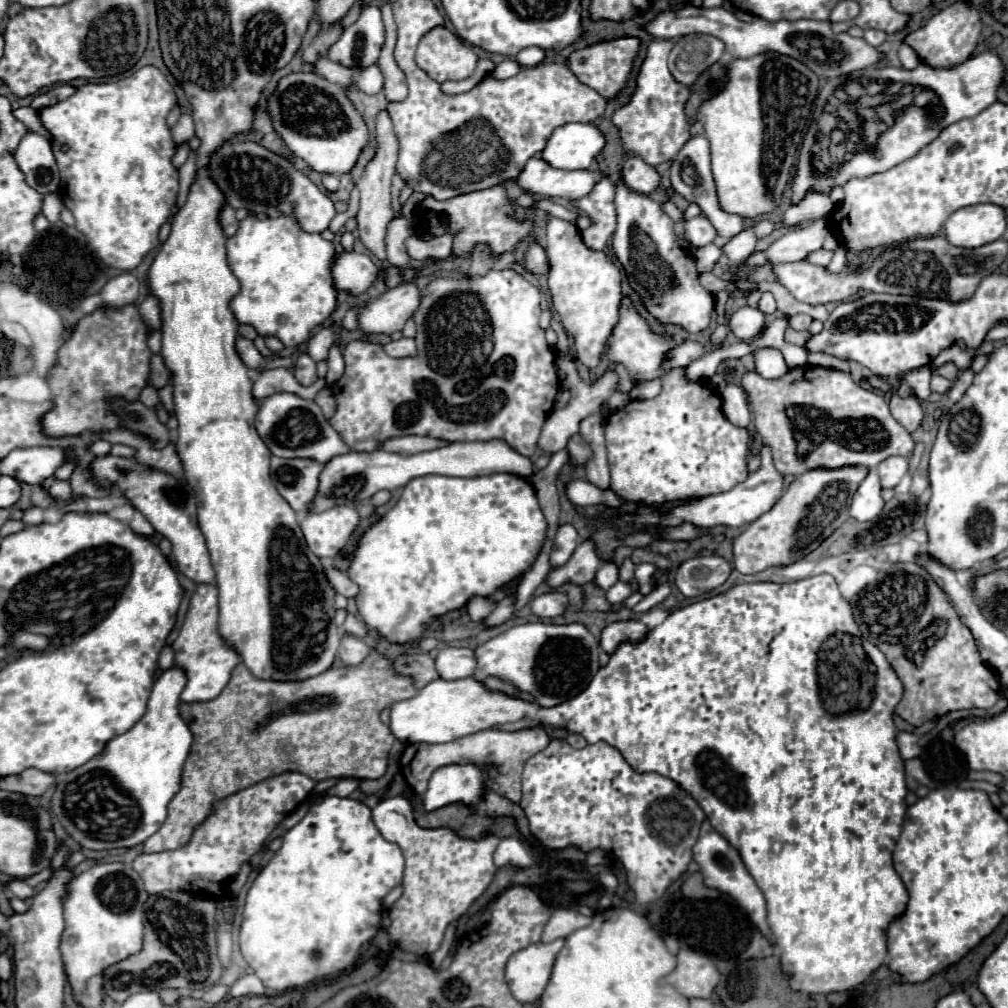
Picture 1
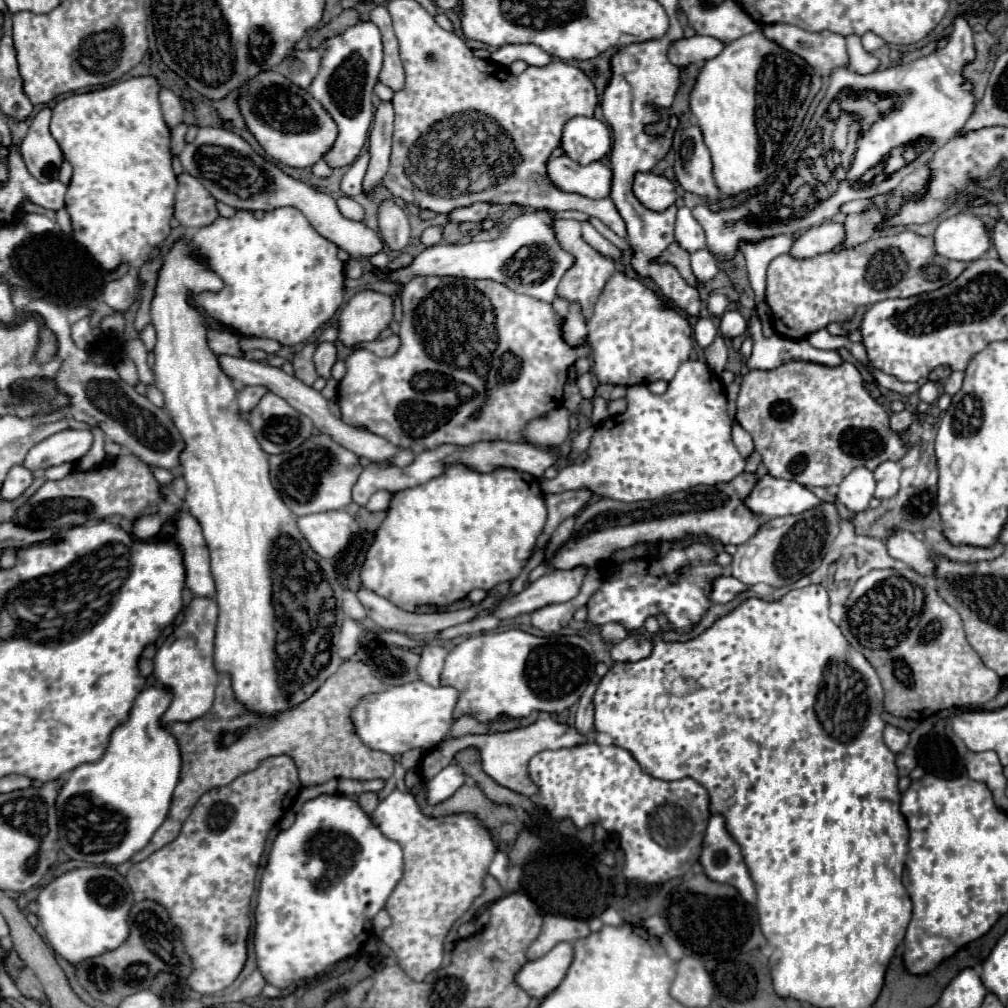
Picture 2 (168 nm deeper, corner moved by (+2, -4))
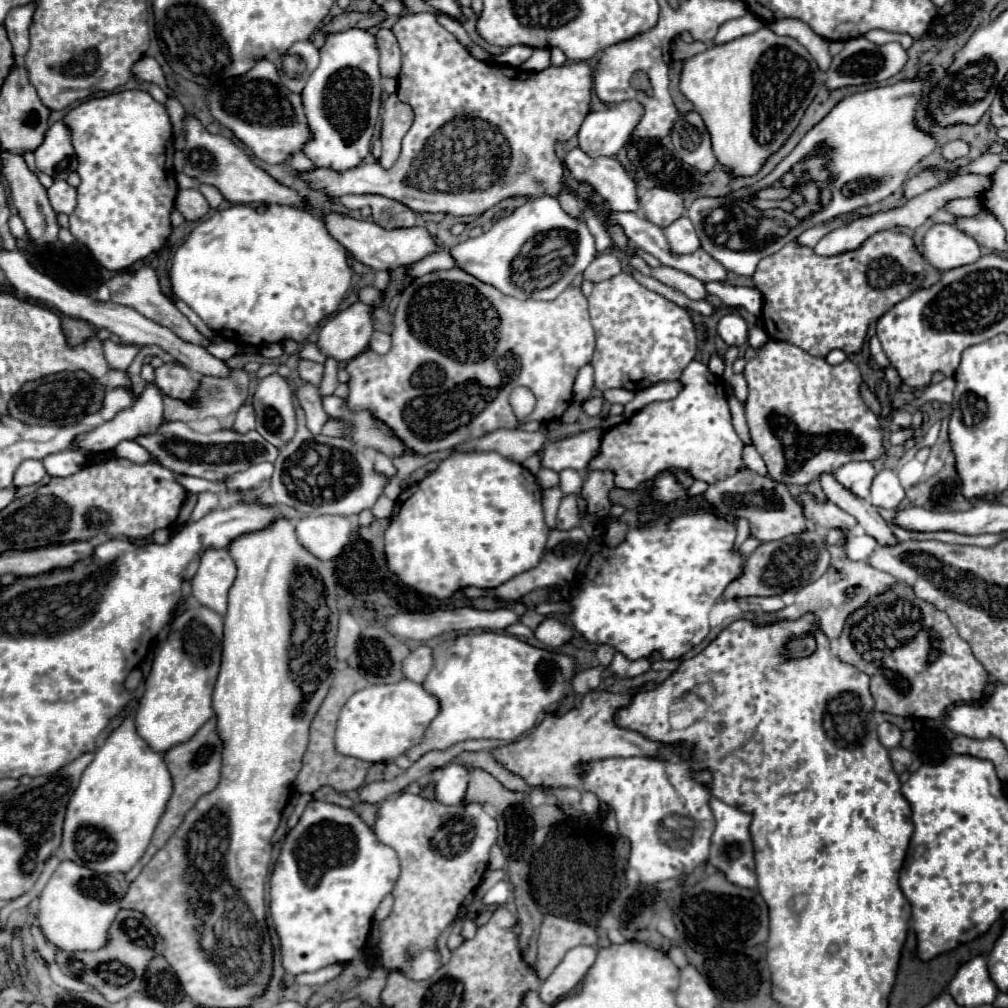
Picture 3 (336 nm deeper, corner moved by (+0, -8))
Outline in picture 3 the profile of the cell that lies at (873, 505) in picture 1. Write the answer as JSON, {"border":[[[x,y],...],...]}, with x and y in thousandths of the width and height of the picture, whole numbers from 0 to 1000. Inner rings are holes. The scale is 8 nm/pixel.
{"border":[[[842,457],[828,467],[828,475],[854,495],[862,493],[862,485],[870,467],[862,457]]]}

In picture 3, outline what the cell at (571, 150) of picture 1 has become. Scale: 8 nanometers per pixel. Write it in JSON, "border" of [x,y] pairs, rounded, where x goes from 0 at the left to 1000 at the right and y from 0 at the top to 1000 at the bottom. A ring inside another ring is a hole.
{"border":[[[618,100],[612,102],[608,106],[602,106],[598,110],[586,110],[576,128],[574,128],[574,148],[580,148],[580,152],[584,152],[584,156],[594,156],[594,154],[604,154],[608,156],[616,146],[620,146],[624,142],[624,136],[628,132],[628,128],[632,126],[632,122],[638,116],[638,104],[634,100]]]}

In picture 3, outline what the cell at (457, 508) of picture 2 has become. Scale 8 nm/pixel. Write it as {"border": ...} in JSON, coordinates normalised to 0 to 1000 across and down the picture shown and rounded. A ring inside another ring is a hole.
{"border":[[[451,449],[439,455],[428,471],[404,483],[392,497],[388,521],[382,527],[386,564],[416,588],[441,594],[457,582],[493,582],[533,561],[541,547],[545,523],[537,507],[537,483],[519,461],[495,449]]]}

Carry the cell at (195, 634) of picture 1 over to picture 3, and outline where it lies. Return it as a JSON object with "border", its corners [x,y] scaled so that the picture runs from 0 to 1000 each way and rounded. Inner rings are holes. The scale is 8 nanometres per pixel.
{"border":[[[189,600],[172,616],[166,634],[154,648],[152,662],[144,674],[144,688],[134,705],[136,729],[156,747],[180,739],[211,711],[209,689],[219,660],[221,612],[201,600]]]}

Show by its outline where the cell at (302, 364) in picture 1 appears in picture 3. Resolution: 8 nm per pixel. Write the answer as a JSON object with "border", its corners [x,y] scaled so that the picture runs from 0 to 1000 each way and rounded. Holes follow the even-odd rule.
{"border":[[[301,356],[297,360],[297,374],[301,378],[307,378],[311,382],[316,382],[318,380],[318,374],[320,374],[320,360],[313,360],[313,358]]]}

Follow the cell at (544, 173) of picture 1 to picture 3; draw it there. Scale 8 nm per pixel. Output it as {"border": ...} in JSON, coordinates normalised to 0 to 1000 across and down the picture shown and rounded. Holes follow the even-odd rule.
{"border":[[[574,146],[561,154],[570,180],[584,180],[608,209],[634,209],[632,182],[610,156],[584,156]]]}

